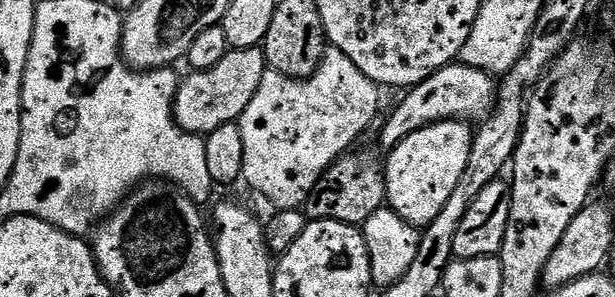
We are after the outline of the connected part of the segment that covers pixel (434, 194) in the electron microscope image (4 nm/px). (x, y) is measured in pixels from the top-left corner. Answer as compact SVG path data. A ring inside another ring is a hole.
M463 120L437 121L414 131L387 154L384 173L388 192L386 201L401 219L417 227L427 227L438 219L467 170L473 136L473 126Z

